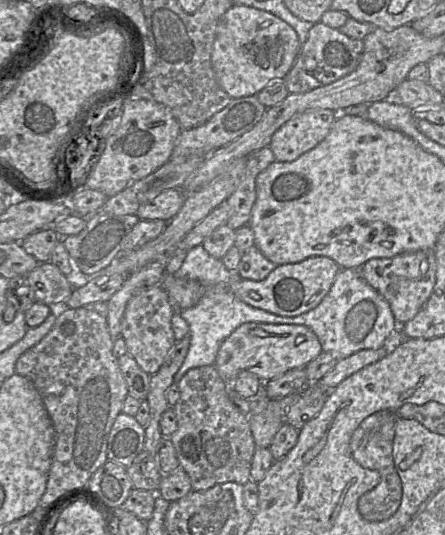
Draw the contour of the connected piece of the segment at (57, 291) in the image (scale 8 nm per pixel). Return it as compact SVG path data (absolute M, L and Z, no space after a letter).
M52 262L39 263L26 275L33 301L43 304L64 302L72 293L69 279Z

